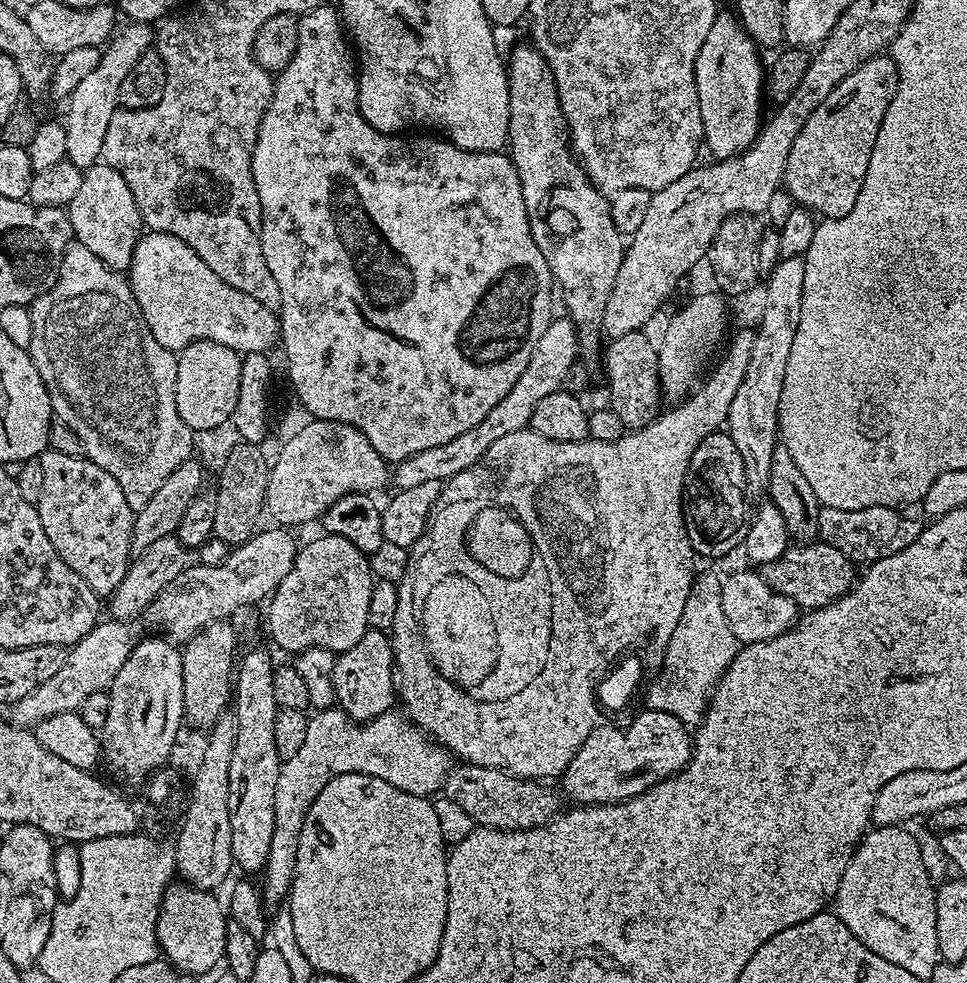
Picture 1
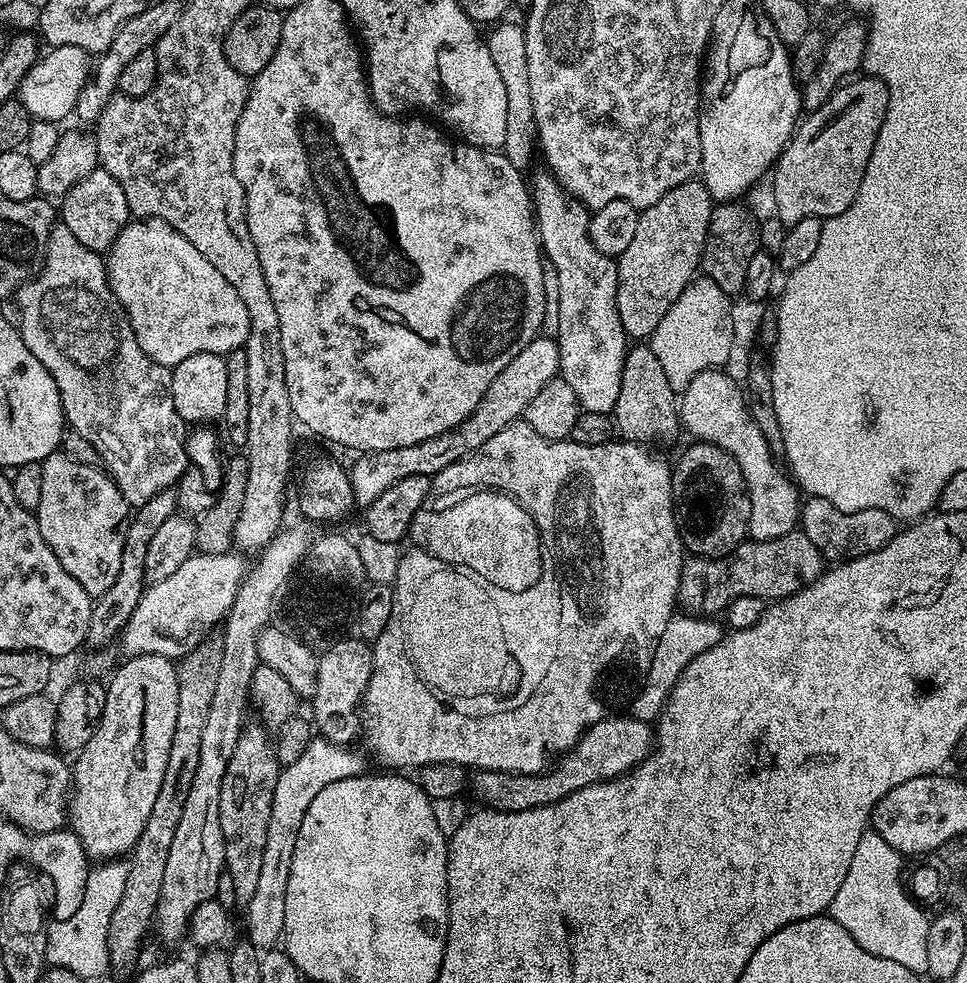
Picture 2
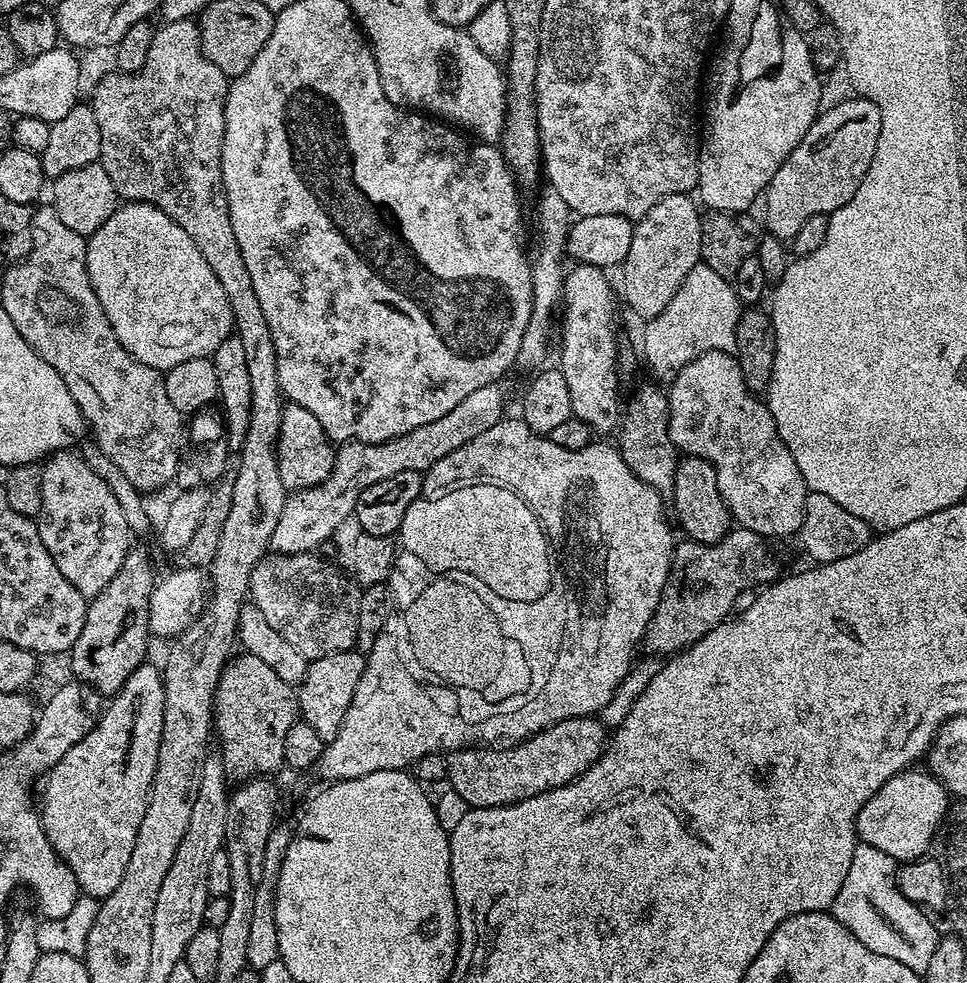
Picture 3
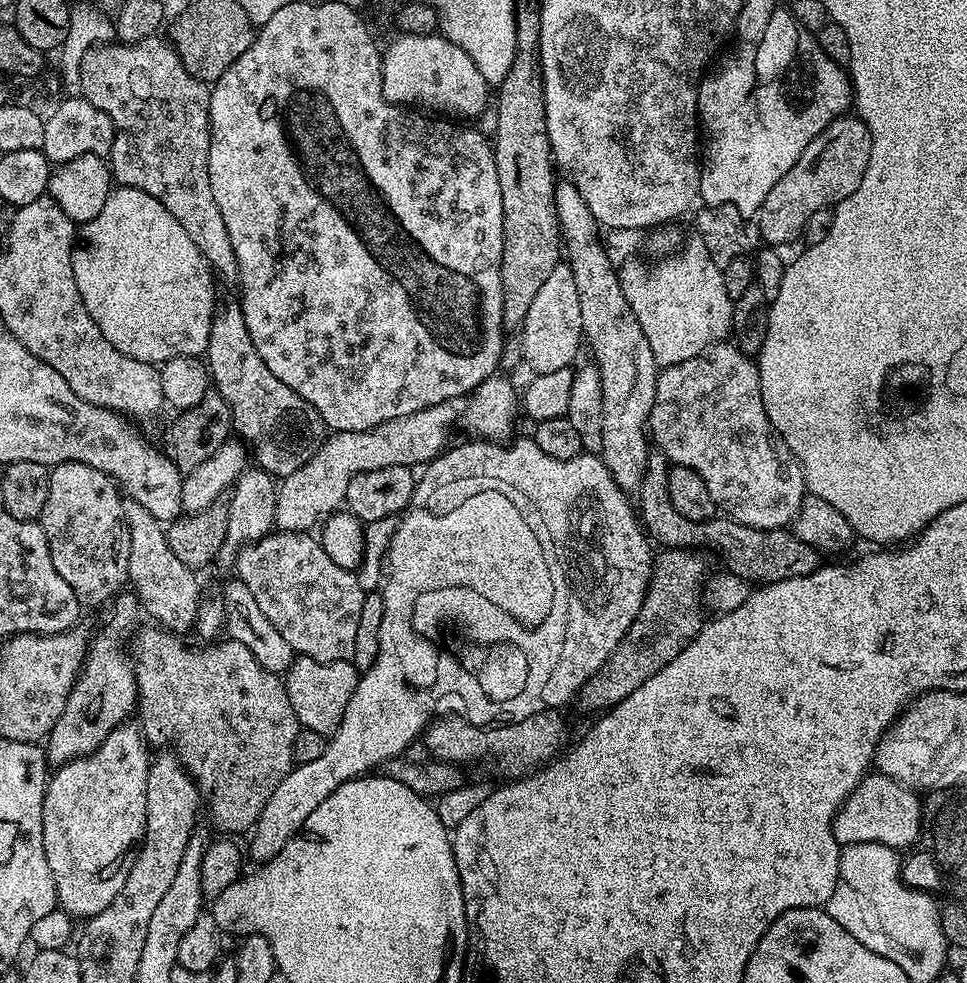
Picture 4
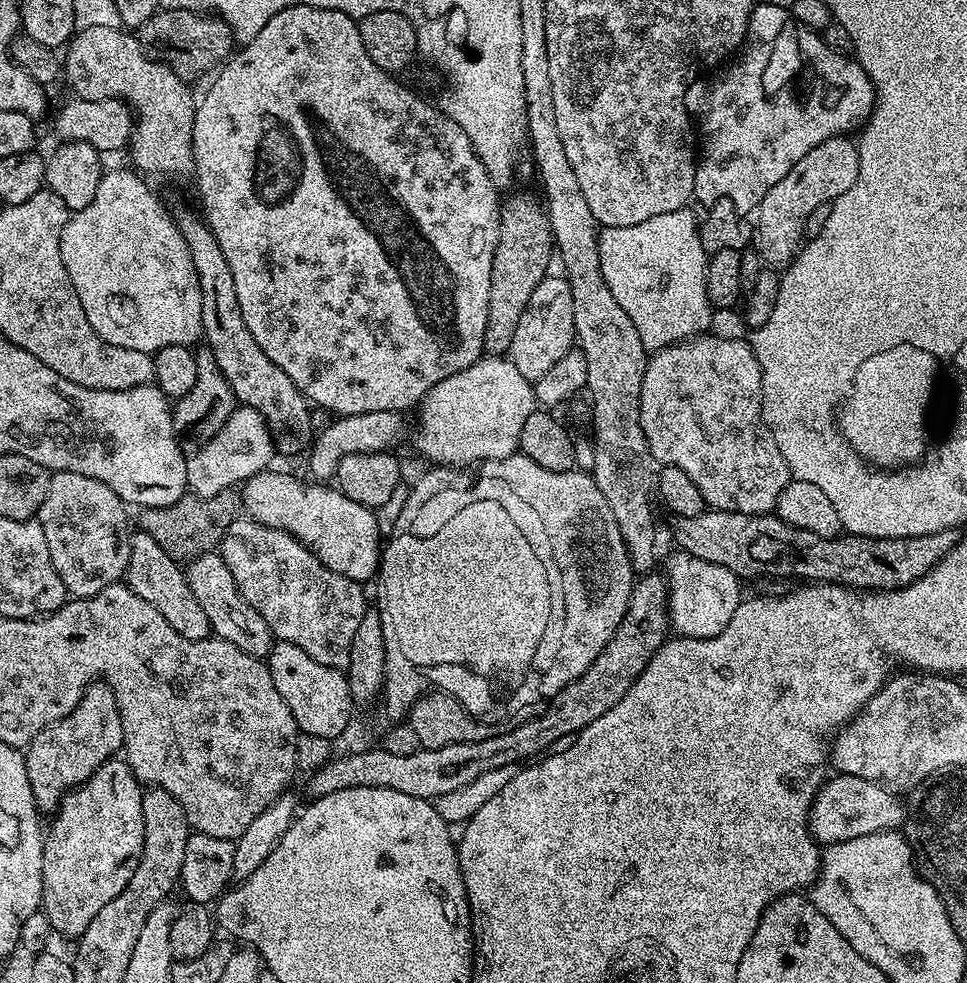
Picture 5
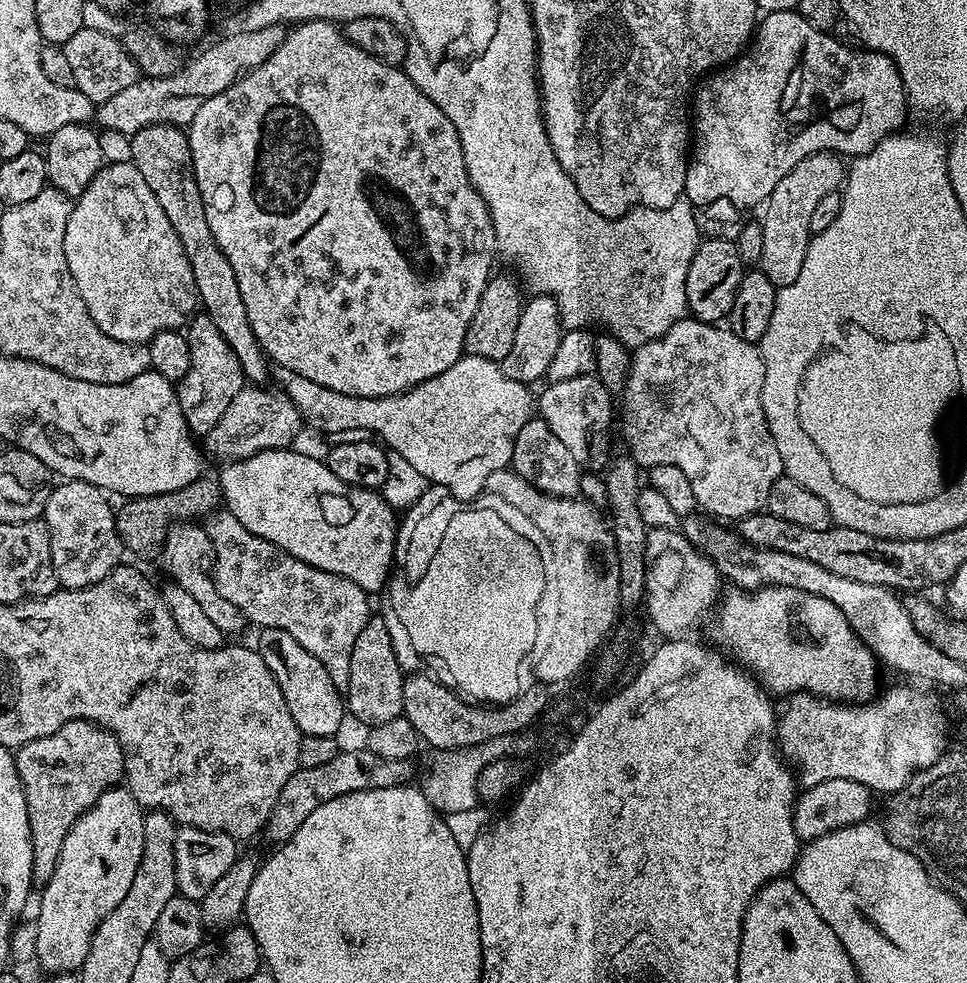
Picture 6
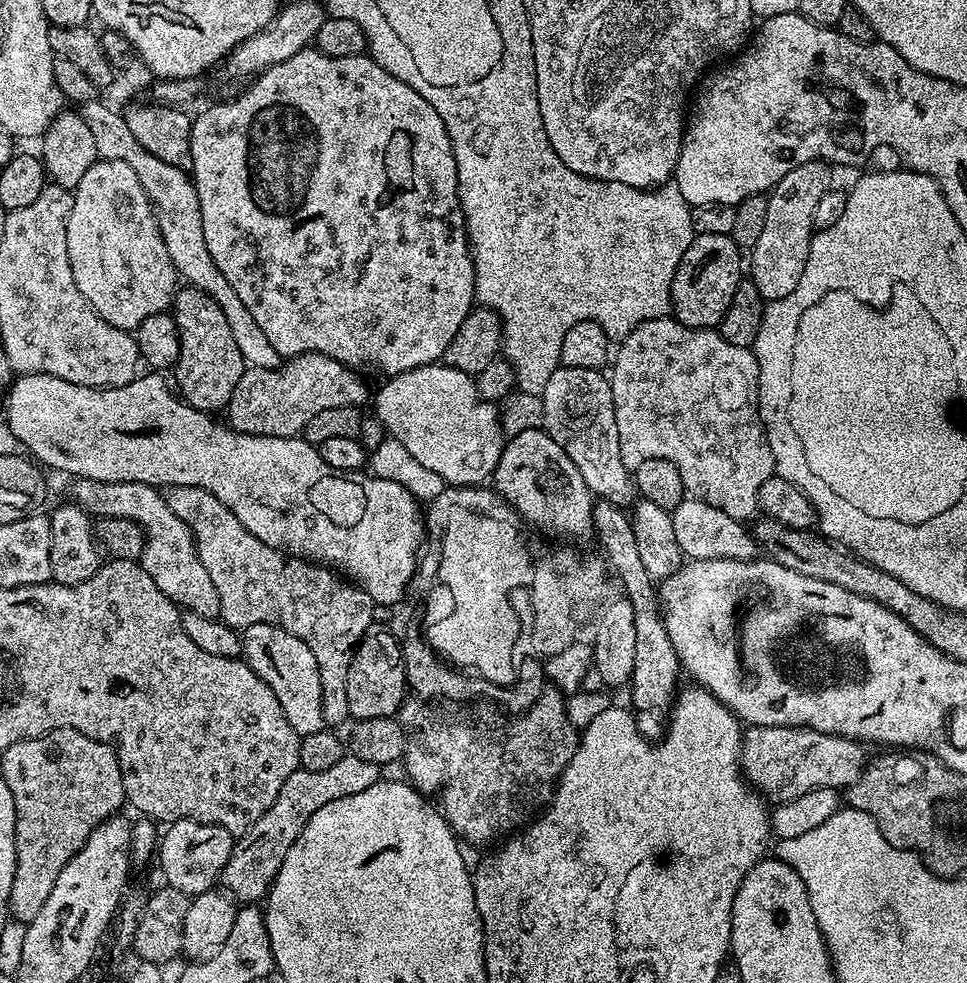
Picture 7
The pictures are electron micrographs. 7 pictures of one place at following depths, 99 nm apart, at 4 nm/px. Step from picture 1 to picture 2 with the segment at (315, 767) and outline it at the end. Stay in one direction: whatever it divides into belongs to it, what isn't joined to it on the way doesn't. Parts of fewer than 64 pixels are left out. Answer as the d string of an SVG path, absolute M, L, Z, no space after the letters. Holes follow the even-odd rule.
M313 738L310 746L298 758L298 762L290 762L280 769L278 786L274 786L274 802L270 806L270 826L266 829L266 850L262 854L262 871L258 877L258 890L254 890L254 898L246 905L248 912L244 916L244 924L248 927L246 938L252 945L261 950L272 950L281 943L286 922L286 886L290 883L290 862L294 858L294 846L298 842L298 829L302 827L302 818L306 818L306 810L310 810L310 802L330 786L330 782L338 782L342 778L354 778L365 775L364 760L351 747L335 744L323 738Z

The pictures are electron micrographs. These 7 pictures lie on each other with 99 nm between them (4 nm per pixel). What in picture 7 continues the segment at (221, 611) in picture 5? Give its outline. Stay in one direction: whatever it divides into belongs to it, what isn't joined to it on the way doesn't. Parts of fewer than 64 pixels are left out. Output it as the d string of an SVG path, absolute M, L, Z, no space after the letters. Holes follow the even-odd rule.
M77 479L72 488L71 499L79 504L93 518L126 518L132 520L144 531L144 549L138 563L144 567L146 574L154 578L154 586L162 590L181 609L211 616L220 615L218 590L206 574L206 566L196 553L196 543L192 532L170 510L165 493L159 487L142 482L98 482L97 480Z

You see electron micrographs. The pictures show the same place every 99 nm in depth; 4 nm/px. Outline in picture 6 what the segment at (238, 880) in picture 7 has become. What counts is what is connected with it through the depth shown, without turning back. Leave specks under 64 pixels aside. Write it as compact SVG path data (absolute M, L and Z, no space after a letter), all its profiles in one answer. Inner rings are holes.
M367 746L342 750L330 762L322 766L297 768L296 773L282 786L282 794L278 794L278 802L274 802L274 810L266 825L266 836L273 840L273 845L279 846L291 838L294 830L318 810L322 802L330 798L338 798L342 794L354 794L362 790L375 788L399 788L407 785L412 776L412 760L398 758L378 758Z

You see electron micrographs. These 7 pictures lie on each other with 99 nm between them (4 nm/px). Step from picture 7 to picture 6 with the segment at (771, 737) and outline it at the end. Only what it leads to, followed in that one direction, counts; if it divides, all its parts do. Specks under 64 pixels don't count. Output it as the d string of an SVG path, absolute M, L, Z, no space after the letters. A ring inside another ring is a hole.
M892 688L888 693L877 695L871 702L858 702L851 706L846 702L829 702L807 694L796 694L787 701L788 704L779 713L776 721L776 731L774 733L775 743L778 745L778 751L785 761L794 769L799 783L804 788L818 786L818 782L830 782L830 778L850 778L850 782L862 782L874 794L891 794L901 792L907 788L910 778L914 773L921 772L924 768L930 767L934 762L938 762L940 756L945 755L946 747L944 743L948 740L948 732L944 729L944 724L940 721L940 716L936 711L940 708L940 700L936 696L931 696L928 692L923 692L920 688Z

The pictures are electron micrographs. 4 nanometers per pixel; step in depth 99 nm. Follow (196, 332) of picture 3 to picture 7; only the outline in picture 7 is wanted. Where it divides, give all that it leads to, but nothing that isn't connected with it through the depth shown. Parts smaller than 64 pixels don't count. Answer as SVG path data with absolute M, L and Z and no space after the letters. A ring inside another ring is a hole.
M97 159L96 163L90 166L90 170L86 170L86 174L82 174L82 182L78 182L72 192L72 209L66 226L66 250L70 254L70 270L74 270L74 282L78 286L78 290L82 290L82 298L86 298L86 302L90 302L92 309L102 318L106 318L106 322L110 322L110 326L134 330L150 314L158 314L171 309L172 300L178 291L176 267L174 262L170 262L170 254L166 254L166 242L162 242L158 222L152 213L152 204L146 198L146 190L142 190L142 182L138 182L138 174L134 174L134 170L130 170L130 166L126 166L126 162Z

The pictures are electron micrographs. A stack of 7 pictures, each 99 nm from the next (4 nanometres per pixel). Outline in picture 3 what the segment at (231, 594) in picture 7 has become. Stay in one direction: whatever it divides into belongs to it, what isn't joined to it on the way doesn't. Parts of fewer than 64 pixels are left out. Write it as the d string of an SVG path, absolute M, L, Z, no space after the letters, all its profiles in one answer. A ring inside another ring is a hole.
M299 552L298 554L265 555L257 562L250 578L251 603L262 610L262 618L291 642L310 662L326 658L330 654L351 652L356 648L358 638L358 602L362 588L349 573L341 570L335 563L323 560L316 552Z

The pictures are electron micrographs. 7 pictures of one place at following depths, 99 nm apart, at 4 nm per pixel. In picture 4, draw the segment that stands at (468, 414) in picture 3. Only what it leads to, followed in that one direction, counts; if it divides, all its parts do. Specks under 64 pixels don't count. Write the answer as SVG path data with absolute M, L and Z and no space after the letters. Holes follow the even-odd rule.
M459 396L446 402L438 402L438 406L426 406L426 410L394 418L370 430L329 435L314 458L306 462L306 466L298 466L294 474L279 481L276 489L275 527L282 532L308 532L312 527L315 529L332 513L341 511L346 486L350 486L350 478L360 472L383 470L385 466L412 468L416 464L427 465L434 461L449 447L448 435L455 424L457 427L465 407L465 397Z

